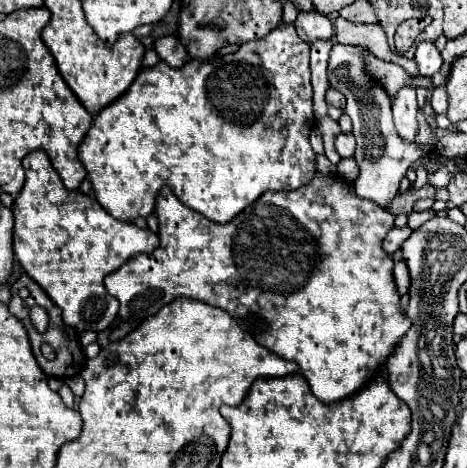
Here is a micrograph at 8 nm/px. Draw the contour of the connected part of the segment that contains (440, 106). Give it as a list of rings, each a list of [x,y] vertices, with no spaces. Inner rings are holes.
[[[445,86],[432,91],[431,105],[435,112],[445,114],[448,108],[448,96]]]

